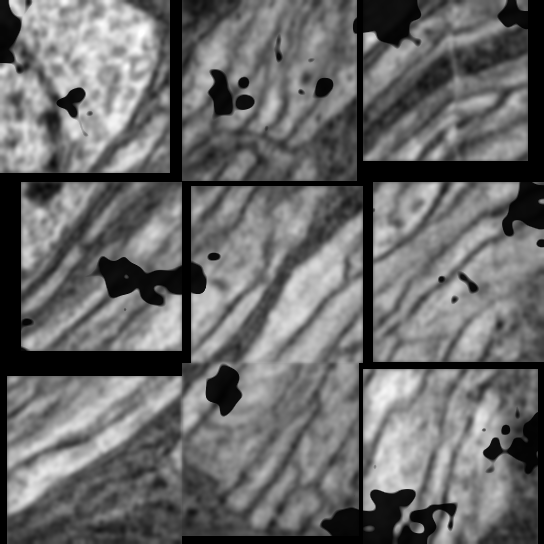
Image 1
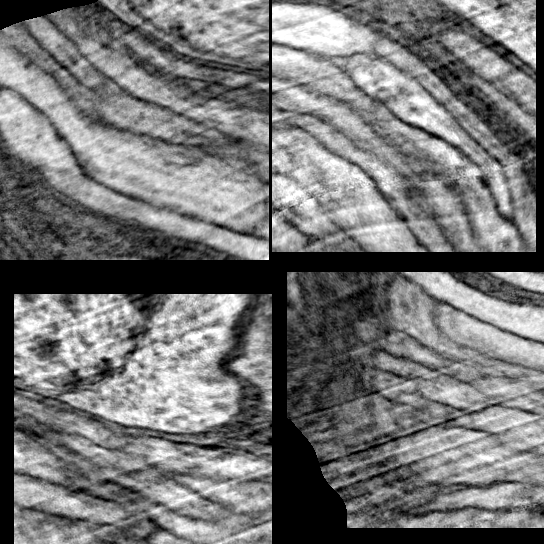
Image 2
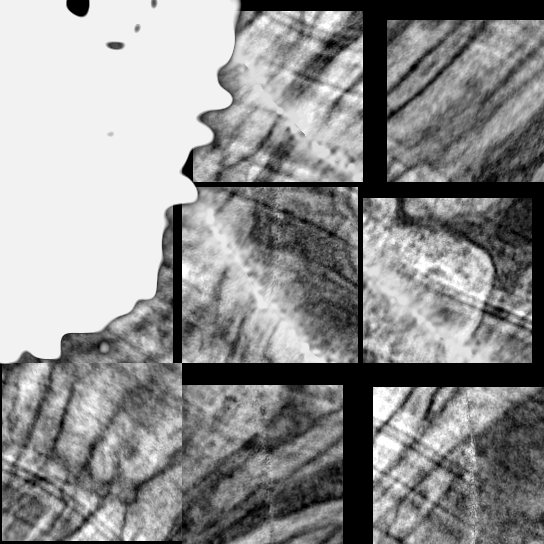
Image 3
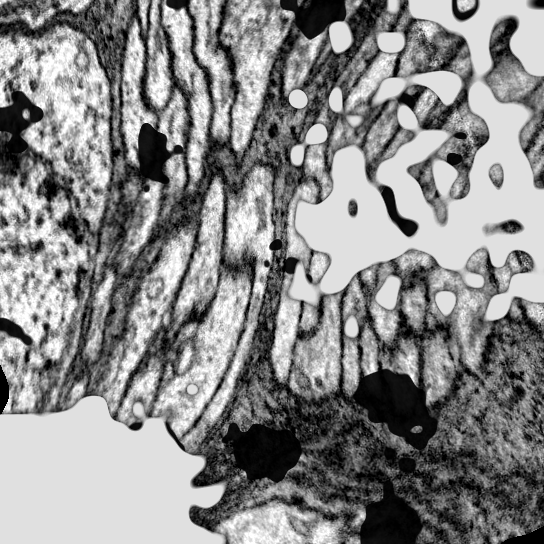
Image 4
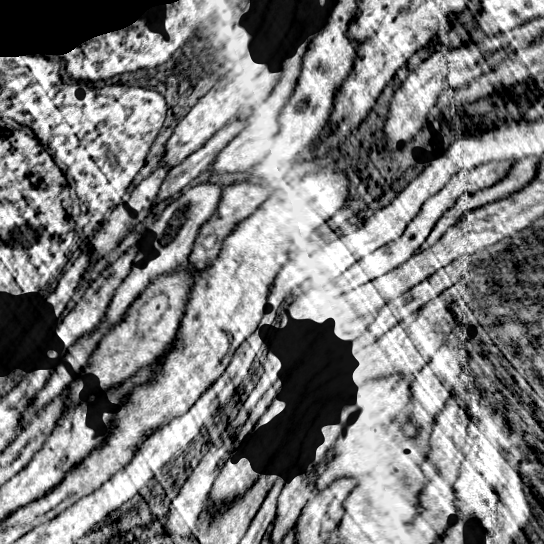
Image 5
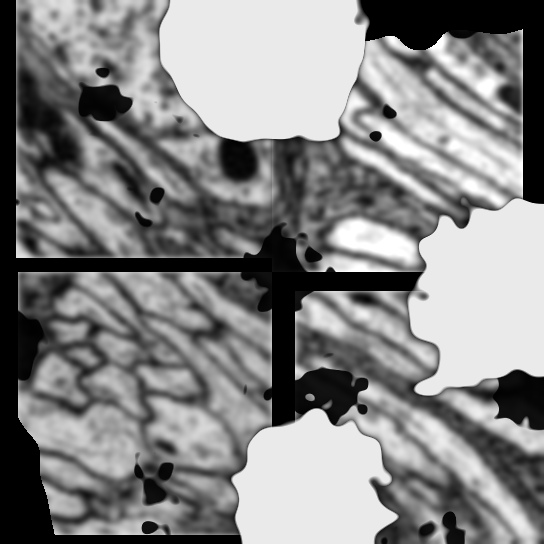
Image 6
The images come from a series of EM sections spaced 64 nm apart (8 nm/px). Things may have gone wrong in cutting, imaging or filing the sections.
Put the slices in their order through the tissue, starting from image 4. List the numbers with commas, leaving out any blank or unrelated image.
4, 2, 1, 5, 3, 6

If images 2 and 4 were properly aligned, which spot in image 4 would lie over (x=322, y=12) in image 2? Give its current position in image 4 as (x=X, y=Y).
(x=290, y=205)

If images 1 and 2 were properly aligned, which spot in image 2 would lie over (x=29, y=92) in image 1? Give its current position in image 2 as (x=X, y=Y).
(x=119, y=343)

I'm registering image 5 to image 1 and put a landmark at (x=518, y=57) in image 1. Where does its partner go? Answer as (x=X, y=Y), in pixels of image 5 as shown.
(x=518, y=120)

